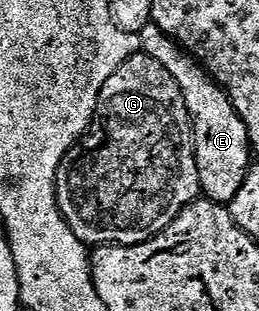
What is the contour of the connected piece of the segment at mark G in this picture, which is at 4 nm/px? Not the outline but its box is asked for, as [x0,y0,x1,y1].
[57,53,201,247]

